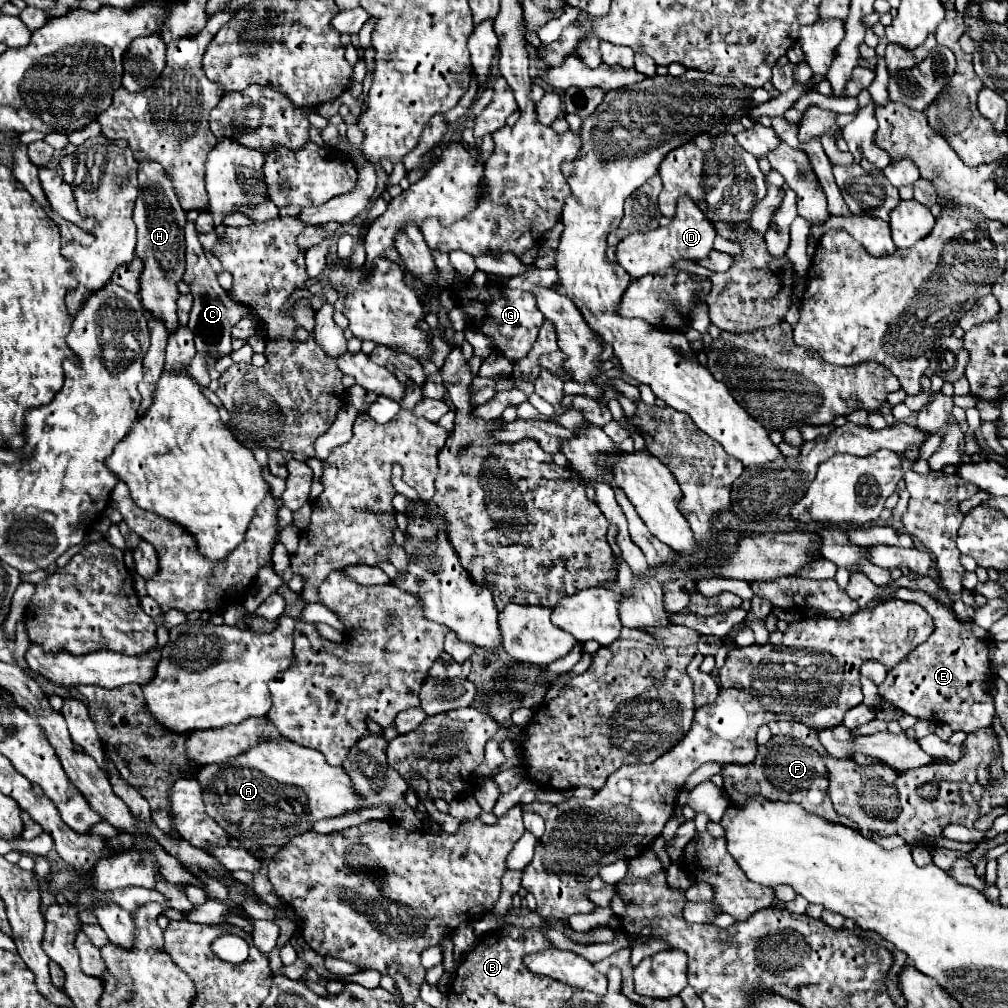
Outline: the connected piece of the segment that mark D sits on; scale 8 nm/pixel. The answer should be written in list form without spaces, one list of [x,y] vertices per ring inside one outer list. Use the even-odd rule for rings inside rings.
[[[682,195],[678,199],[676,215],[674,215],[670,225],[658,227],[658,229],[648,231],[648,233],[626,235],[618,243],[616,255],[618,255],[618,263],[632,277],[642,277],[642,275],[648,275],[648,273],[658,273],[662,269],[668,269],[668,267],[674,265],[674,261],[680,261],[680,259],[690,259],[690,261],[706,259],[708,253],[712,251],[714,237],[716,237],[714,225],[706,219],[706,215],[700,211],[700,207],[688,195]]]

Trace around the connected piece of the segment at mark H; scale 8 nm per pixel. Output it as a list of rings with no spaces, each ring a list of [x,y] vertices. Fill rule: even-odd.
[[[154,161],[140,163],[138,171],[140,193],[134,207],[134,223],[136,223],[136,257],[144,261],[144,273],[140,277],[140,299],[144,307],[158,319],[166,323],[166,329],[172,333],[178,327],[176,315],[176,299],[178,289],[176,283],[184,273],[184,225],[186,213],[182,211],[172,181],[164,175],[162,165]]]

